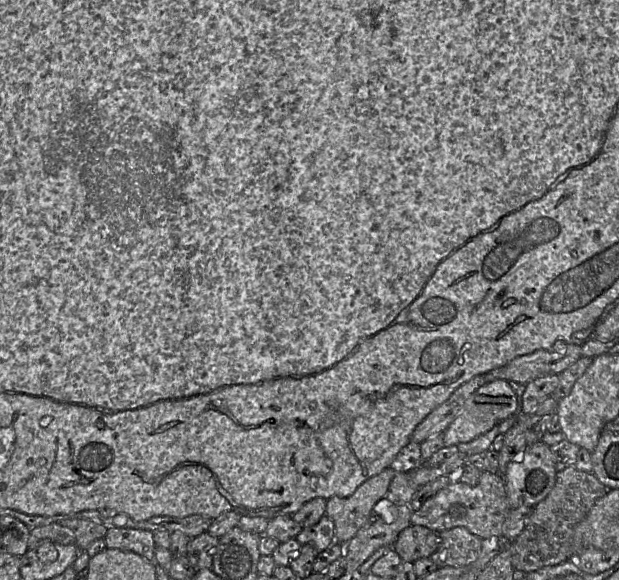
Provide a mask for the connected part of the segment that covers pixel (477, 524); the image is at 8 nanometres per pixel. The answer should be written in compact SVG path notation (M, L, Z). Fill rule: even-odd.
M482 471L476 485L469 486L453 478L434 496L425 501L411 515L411 524L442 532L455 527L464 527L482 541L502 539L502 526L510 510L503 476L499 473Z

